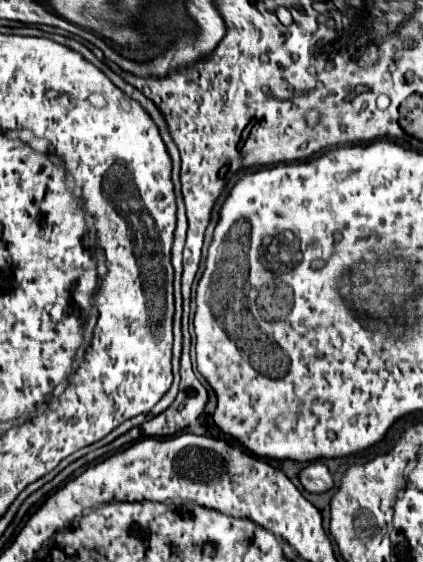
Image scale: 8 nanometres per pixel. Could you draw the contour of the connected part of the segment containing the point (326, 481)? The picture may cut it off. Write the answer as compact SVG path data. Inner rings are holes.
M320 460L308 464L308 466L300 472L300 482L302 482L304 490L306 490L306 492L312 492L312 494L322 494L322 492L326 492L326 490L330 490L330 488L334 486L328 468L326 468L324 462L320 462Z

